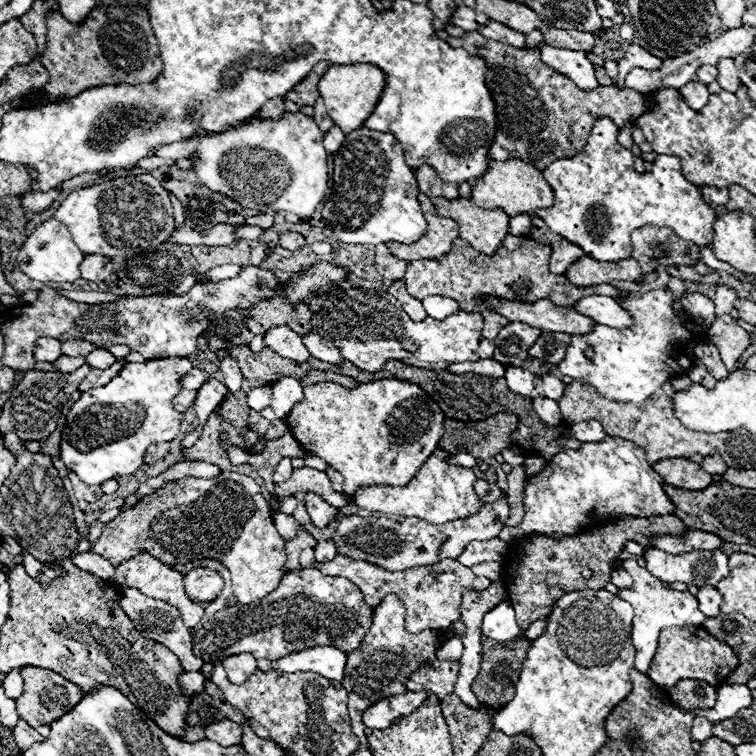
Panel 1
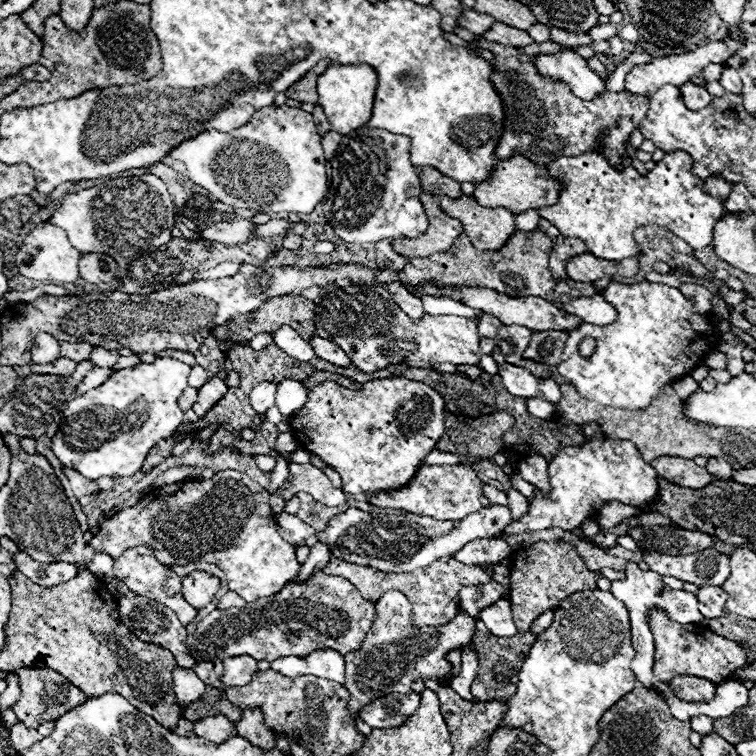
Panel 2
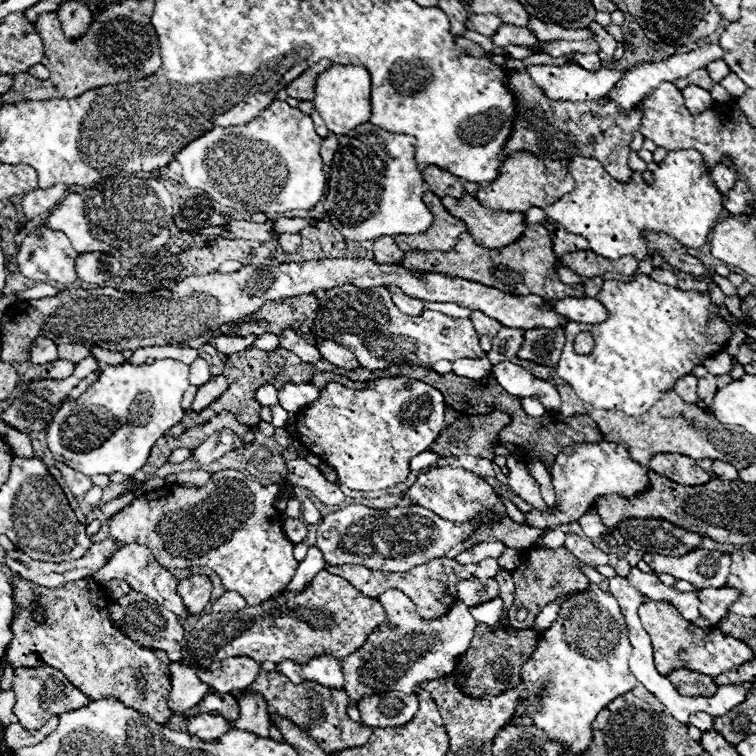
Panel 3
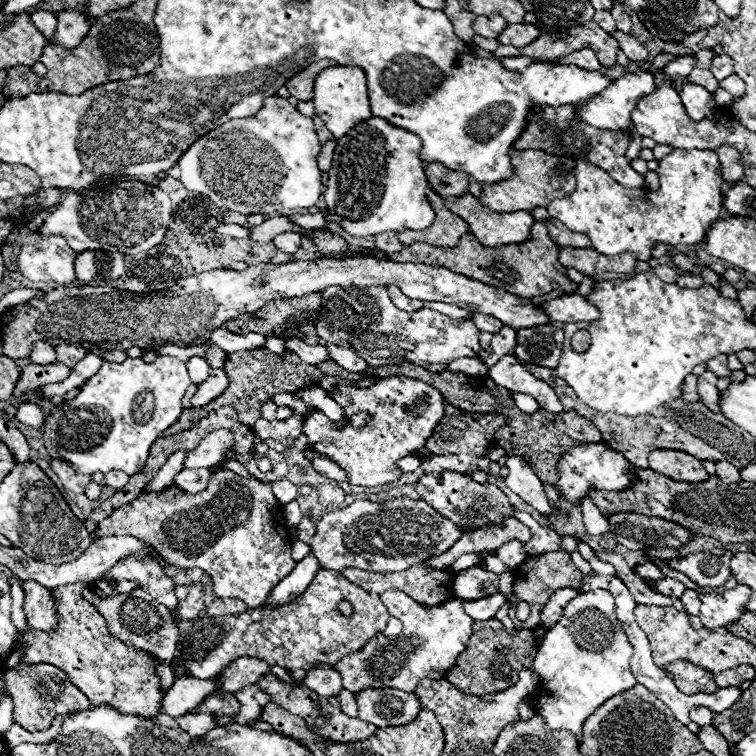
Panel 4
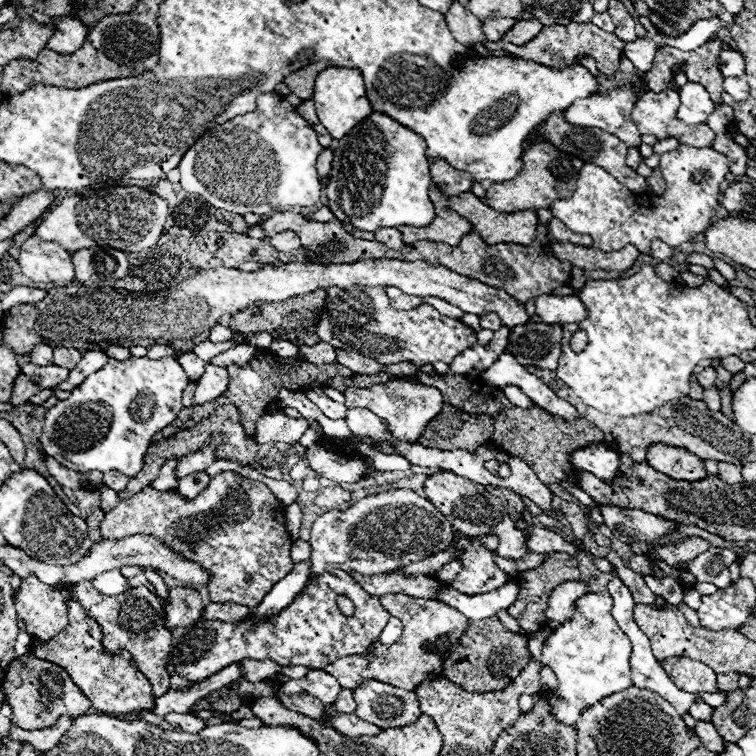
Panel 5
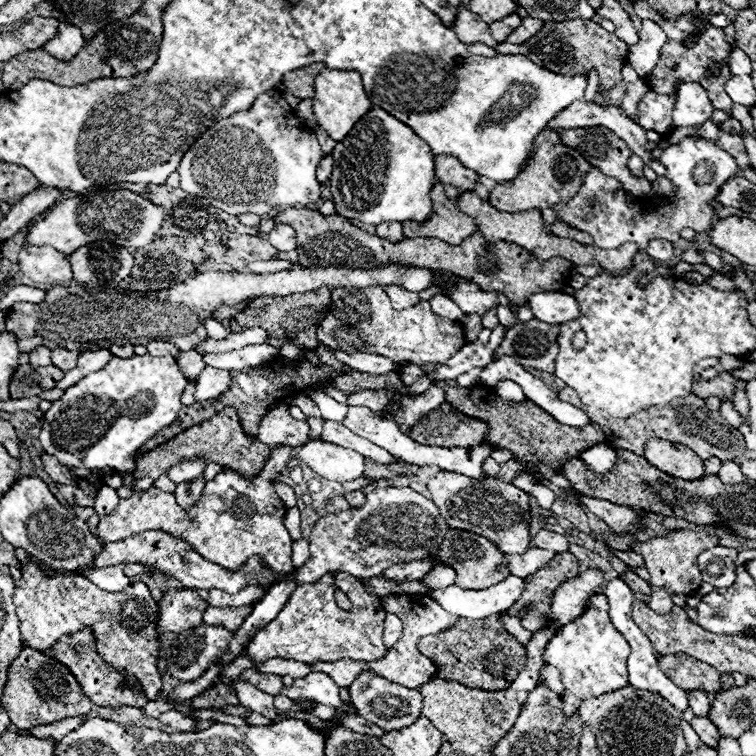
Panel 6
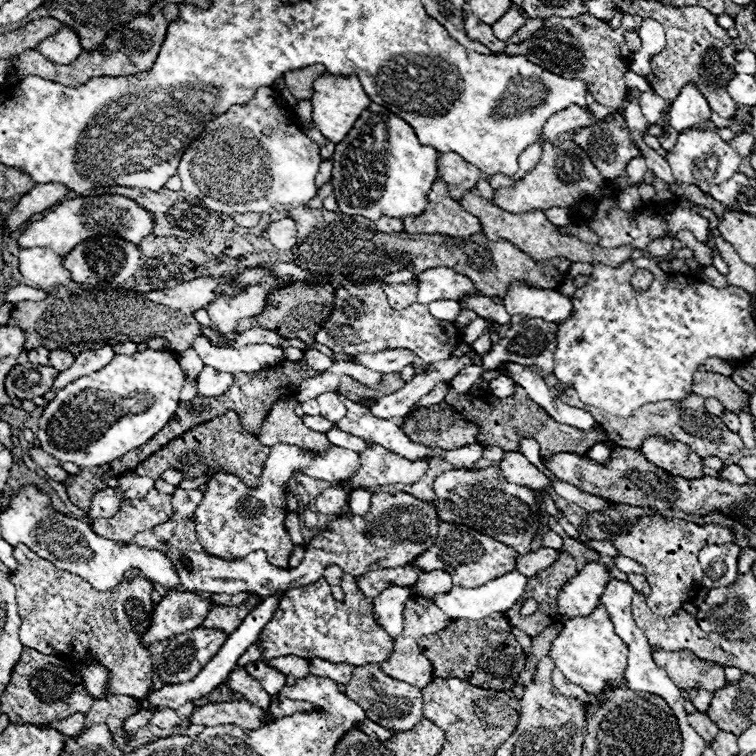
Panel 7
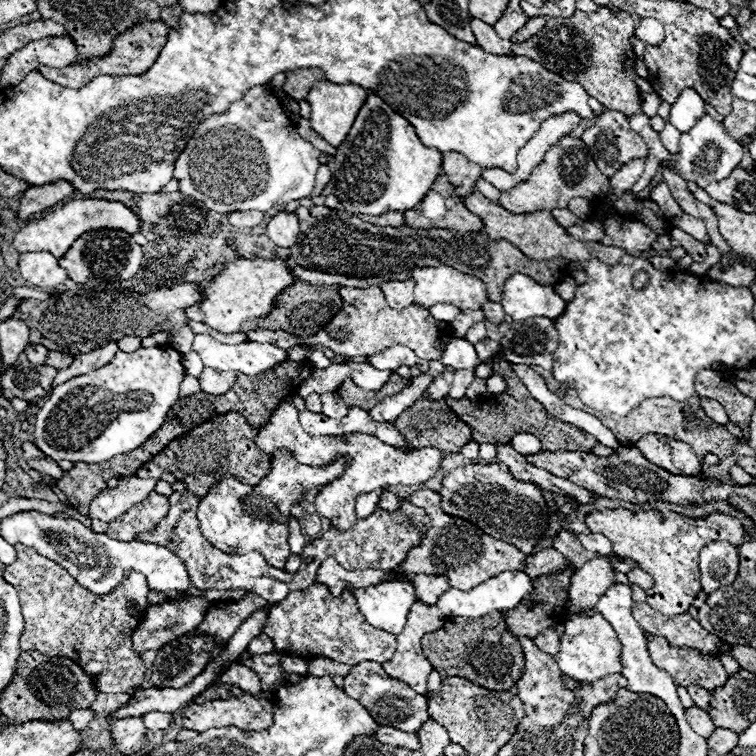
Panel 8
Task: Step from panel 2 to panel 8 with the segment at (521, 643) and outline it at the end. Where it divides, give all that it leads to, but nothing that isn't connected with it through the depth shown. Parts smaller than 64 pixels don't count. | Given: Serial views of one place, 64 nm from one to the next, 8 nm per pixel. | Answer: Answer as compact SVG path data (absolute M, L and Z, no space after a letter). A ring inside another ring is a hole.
M500 612L482 618L448 618L444 628L422 638L422 652L442 678L460 676L488 690L510 690L524 674L520 642L512 636Z

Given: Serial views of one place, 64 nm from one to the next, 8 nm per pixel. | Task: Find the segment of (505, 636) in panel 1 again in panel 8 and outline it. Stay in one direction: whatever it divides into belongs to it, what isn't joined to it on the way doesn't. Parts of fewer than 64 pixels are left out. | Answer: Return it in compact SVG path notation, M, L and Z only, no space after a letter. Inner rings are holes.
M508 570L508 572L502 572L502 574L498 574L498 576L494 576L494 578L486 580L486 582L482 582L480 586L476 586L476 588L472 588L472 590L468 590L468 592L462 592L462 590L458 590L458 588L450 588L450 590L446 590L446 592L438 598L436 606L438 606L446 616L450 616L450 618L452 618L452 616L480 618L480 616L486 616L486 614L490 614L490 612L494 612L494 610L506 612L506 610L516 608L518 602L522 602L522 598L524 598L526 594L530 594L530 592L532 592L532 580L530 580L524 572L520 572L520 570Z

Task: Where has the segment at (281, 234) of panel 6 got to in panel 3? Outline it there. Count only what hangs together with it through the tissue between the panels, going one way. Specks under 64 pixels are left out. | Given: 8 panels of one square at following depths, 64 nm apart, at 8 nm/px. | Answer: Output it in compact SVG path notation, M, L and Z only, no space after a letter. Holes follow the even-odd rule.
M282 234L280 236L280 246L284 252L296 252L300 248L300 234Z

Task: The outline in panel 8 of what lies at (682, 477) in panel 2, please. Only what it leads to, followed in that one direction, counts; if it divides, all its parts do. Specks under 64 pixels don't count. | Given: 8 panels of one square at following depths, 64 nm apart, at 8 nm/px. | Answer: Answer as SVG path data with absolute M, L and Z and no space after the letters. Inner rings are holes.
M648 434L642 436L636 444L636 448L644 454L644 458L672 474L682 476L700 476L702 474L702 458L696 456L696 452L670 436L656 436Z

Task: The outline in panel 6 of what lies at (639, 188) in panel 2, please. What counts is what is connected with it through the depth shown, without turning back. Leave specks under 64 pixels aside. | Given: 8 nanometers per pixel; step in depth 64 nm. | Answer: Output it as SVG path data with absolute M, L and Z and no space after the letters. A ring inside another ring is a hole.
M688 136L680 144L662 150L660 158L668 170L668 178L676 186L674 196L644 198L644 204L640 200L628 202L622 184L592 166L586 172L578 194L566 204L552 206L556 216L570 228L588 232L594 238L594 244L602 250L620 248L624 242L636 242L640 250L646 250L648 242L654 238L664 238L672 244L678 242L682 228L692 228L694 232L710 230L718 188L736 174L736 160L710 140L696 142Z

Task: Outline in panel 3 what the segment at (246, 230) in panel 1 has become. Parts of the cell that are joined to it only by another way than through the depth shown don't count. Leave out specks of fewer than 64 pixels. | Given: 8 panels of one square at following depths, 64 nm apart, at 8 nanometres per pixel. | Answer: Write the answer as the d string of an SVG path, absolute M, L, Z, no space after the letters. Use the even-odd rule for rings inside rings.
M276 218L272 222L272 236L282 236L284 232L300 232L302 228L314 222L316 220L308 220L308 218Z

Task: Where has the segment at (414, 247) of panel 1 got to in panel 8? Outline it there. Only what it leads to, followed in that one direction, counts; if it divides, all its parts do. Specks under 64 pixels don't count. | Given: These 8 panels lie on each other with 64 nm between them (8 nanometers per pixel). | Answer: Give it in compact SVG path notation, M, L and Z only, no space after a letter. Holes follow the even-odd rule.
M444 174L432 184L422 204L416 210L408 210L404 218L410 228L418 230L446 228L456 232L478 232L484 228L482 220L462 204L462 198L454 196L454 186Z

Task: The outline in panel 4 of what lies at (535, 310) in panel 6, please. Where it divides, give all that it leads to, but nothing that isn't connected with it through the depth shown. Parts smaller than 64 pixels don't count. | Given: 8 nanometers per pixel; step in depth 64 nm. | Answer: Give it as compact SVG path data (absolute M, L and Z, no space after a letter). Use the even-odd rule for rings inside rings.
M580 294L542 302L542 308L552 322L592 322L600 318L598 308Z

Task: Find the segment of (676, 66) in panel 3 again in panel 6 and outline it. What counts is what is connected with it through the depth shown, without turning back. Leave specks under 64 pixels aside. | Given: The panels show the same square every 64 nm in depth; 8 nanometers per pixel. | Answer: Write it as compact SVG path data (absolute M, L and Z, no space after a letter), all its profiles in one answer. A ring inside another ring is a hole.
M576 100L572 102L568 108L564 108L564 112L558 112L556 118L552 118L548 122L548 130L556 130L556 128L580 128L580 126L604 126L608 130L612 130L616 136L620 136L628 148L632 148L634 154L638 154L658 176L666 176L664 166L660 164L660 160L650 160L650 152L644 150L646 140L646 132L634 124L620 106L598 106L594 102L586 102L586 100Z

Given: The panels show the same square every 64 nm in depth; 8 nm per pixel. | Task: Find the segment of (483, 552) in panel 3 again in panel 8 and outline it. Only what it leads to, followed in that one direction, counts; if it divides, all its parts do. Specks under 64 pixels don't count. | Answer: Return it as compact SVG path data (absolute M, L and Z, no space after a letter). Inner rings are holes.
M418 574L414 576L414 588L416 588L416 598L424 600L426 604L436 604L438 596L450 588L446 576L426 576Z

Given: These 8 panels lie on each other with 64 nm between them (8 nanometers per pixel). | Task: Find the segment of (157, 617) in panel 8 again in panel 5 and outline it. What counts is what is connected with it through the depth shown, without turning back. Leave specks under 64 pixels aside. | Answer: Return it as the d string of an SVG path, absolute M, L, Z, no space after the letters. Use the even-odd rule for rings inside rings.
M172 588L170 590L170 602L164 604L166 608L166 626L176 628L176 626L190 626L194 624L202 612L204 604L194 588Z

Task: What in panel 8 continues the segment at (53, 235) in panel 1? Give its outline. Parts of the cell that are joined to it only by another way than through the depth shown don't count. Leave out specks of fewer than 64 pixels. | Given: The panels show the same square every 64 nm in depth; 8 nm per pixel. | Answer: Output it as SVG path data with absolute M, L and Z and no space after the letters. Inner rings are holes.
M24 252L20 254L18 268L26 282L32 282L42 290L56 290L68 280L64 268L58 264L58 258L50 252Z

